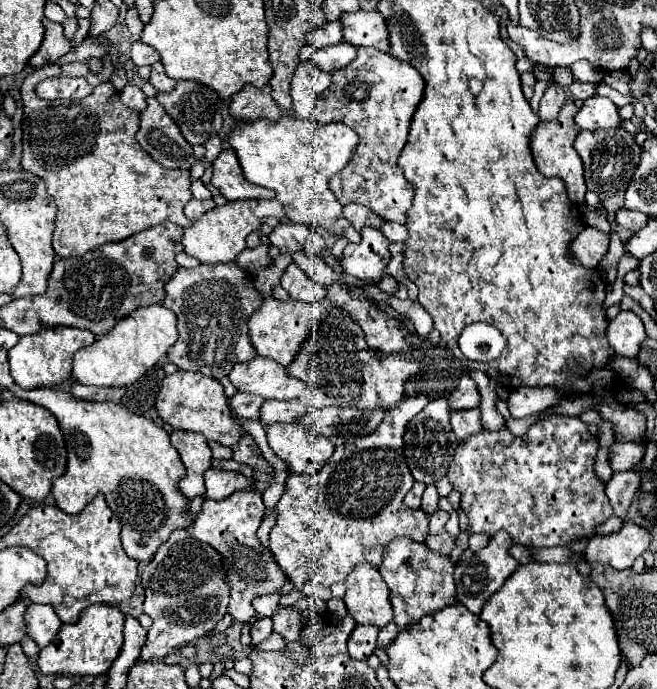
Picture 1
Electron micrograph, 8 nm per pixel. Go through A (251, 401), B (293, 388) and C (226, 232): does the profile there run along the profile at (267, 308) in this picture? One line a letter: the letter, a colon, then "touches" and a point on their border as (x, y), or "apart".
A: apart
B: touches (273, 359)
C: apart

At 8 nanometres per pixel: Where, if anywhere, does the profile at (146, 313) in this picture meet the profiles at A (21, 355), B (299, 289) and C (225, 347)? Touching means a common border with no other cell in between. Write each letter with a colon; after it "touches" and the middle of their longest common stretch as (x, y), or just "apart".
A: touches (76, 352)
B: apart
C: touches (176, 326)

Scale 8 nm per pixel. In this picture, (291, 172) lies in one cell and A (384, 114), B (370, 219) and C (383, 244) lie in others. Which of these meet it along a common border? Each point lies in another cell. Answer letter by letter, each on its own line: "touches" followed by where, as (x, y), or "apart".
A: touches (347, 162)
B: touches (349, 220)
C: touches (359, 240)

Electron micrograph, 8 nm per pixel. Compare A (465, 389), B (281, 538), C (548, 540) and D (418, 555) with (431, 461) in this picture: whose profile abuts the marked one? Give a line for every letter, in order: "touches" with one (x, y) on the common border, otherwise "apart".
A: touches (448, 405)
B: touches (403, 443)
C: touches (452, 457)
D: apart

